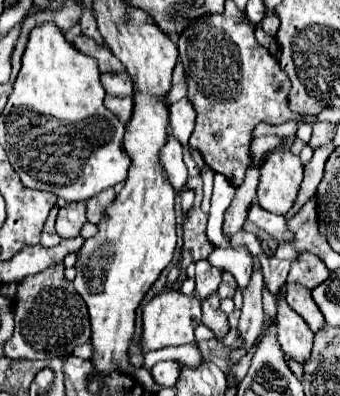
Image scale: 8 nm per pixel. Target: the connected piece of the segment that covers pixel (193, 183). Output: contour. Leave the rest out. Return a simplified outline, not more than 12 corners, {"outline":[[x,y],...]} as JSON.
{"outline":[[200,176],[189,177],[187,188],[195,190],[194,206],[203,198],[203,182]]}

